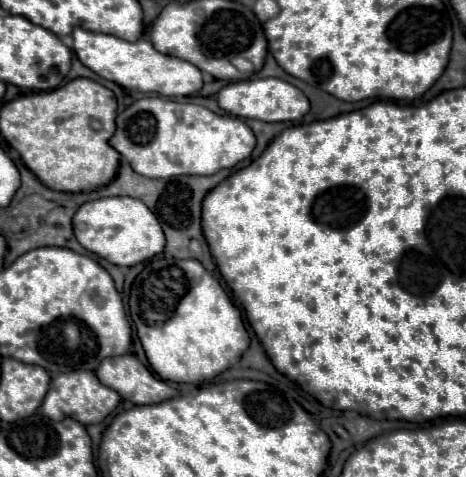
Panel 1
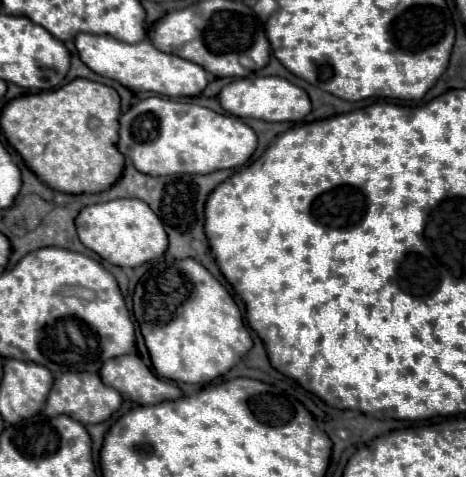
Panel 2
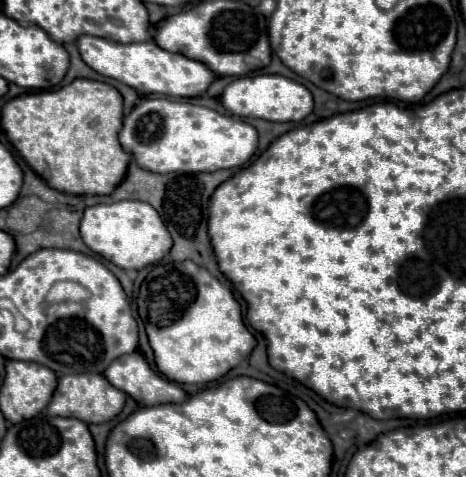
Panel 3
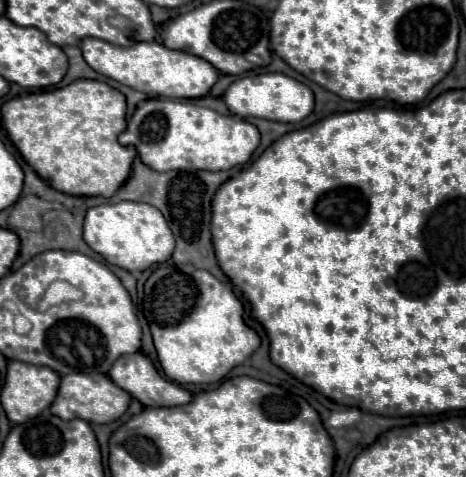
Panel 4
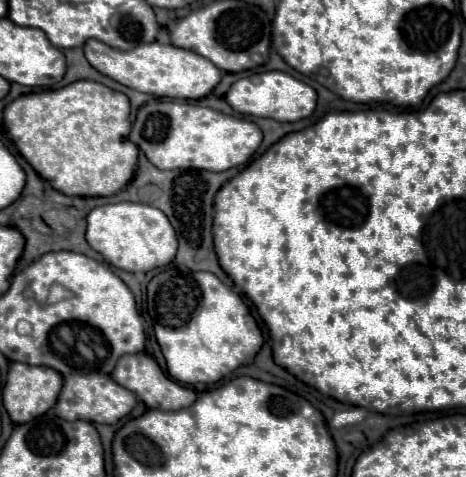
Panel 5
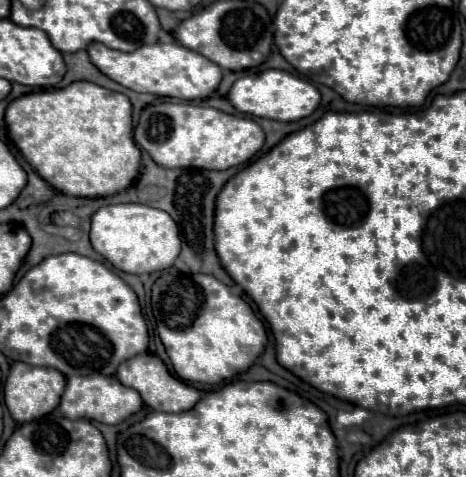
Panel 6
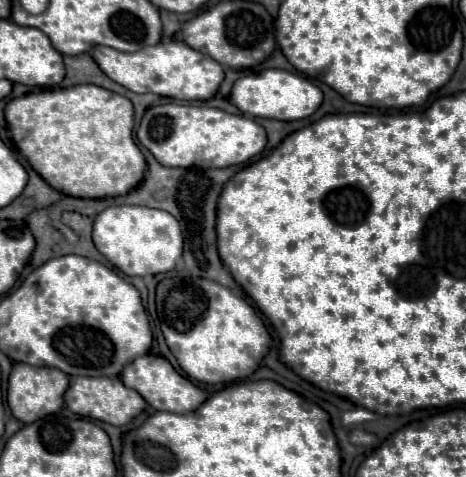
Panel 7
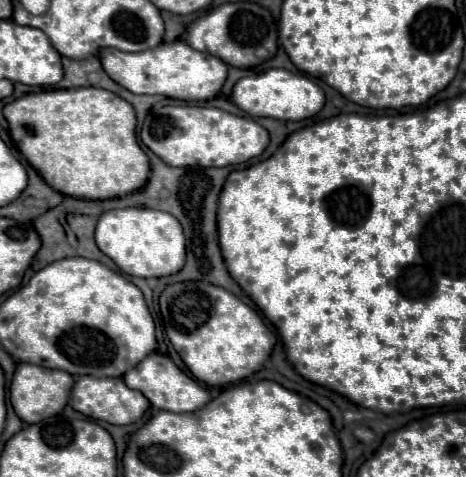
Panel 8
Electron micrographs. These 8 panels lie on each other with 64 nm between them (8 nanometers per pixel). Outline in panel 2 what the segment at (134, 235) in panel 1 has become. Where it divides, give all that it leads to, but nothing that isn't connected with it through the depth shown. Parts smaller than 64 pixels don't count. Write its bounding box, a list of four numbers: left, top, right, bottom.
[76,198,168,268]

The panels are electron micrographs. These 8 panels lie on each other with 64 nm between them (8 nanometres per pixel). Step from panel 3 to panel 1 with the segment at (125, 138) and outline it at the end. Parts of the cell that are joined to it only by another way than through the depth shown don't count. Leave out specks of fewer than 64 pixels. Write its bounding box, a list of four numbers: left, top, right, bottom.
[110,96,254,178]

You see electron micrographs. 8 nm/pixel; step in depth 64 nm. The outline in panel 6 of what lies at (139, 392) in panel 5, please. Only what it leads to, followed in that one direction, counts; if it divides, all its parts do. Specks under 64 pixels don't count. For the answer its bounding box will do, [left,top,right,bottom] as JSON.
[116,354,200,412]

